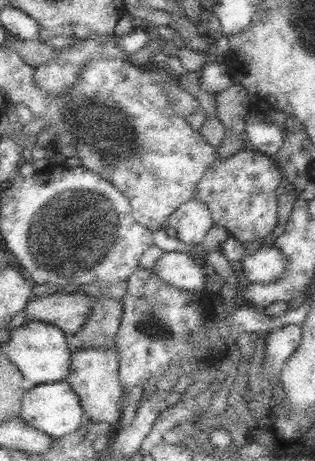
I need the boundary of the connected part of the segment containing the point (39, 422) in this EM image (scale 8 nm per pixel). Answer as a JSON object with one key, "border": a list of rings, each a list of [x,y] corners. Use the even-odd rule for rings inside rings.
{"border":[[[63,380],[55,384],[51,382],[51,384],[35,385],[24,392],[21,404],[20,417],[29,426],[48,434],[53,439],[75,432],[80,427],[81,417],[84,415],[80,398],[73,392],[71,385]]]}

